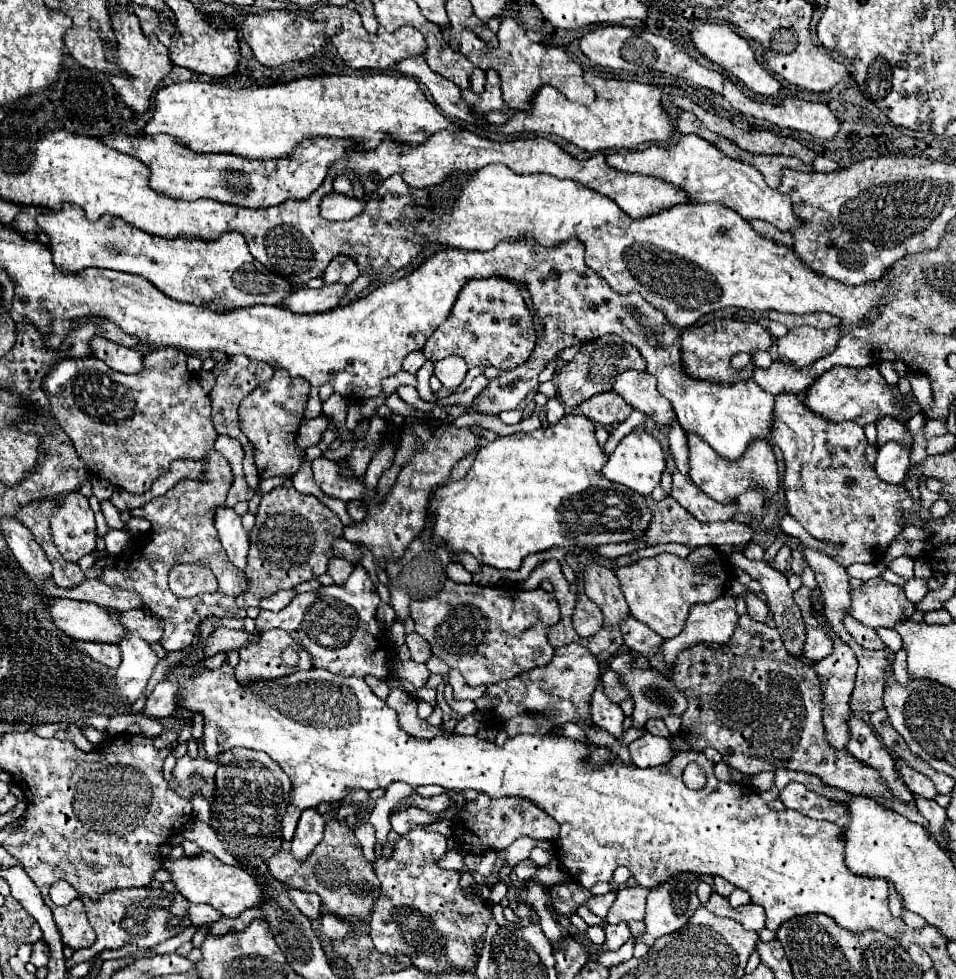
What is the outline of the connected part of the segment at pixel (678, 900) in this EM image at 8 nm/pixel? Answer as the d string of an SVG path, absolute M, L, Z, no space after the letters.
M681 874L679 880L667 880L647 896L645 936L643 942L651 946L657 938L685 926L693 912L701 906L697 898L695 874Z

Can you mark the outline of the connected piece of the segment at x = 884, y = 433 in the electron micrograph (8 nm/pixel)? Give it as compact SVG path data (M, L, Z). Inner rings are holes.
M885 416L877 422L877 446L883 446L889 440L905 440L907 444L913 442L909 430L901 422Z

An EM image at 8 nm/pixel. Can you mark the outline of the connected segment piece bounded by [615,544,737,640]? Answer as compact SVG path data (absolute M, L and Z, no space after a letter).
M713 544L693 548L687 558L679 558L675 554L659 554L655 558L637 560L631 566L615 570L615 574L621 582L621 590L629 604L631 616L653 628L665 640L677 636L685 628L687 612L691 606L717 600L727 592L729 582L737 578L735 568L729 568L727 560Z

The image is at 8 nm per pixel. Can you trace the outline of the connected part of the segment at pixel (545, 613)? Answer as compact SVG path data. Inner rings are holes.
M447 580L439 594L413 602L409 610L415 622L415 632L431 644L431 652L437 658L441 658L449 668L457 668L469 686L491 686L551 662L553 646L549 644L547 634L549 628L559 620L559 608L555 594L549 594L541 588L527 592L507 586L455 584Z

